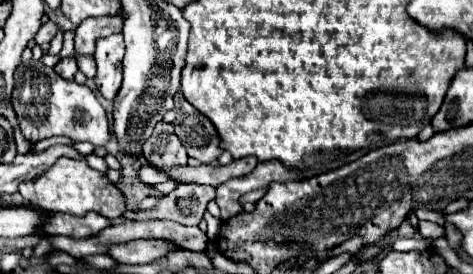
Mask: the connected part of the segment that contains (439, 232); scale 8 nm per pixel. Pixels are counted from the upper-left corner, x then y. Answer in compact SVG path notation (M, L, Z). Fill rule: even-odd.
M420 220L418 232L420 232L424 238L428 238L428 240L438 238L438 236L444 236L444 228L442 228L440 224L434 224L434 222L428 222L428 220Z

